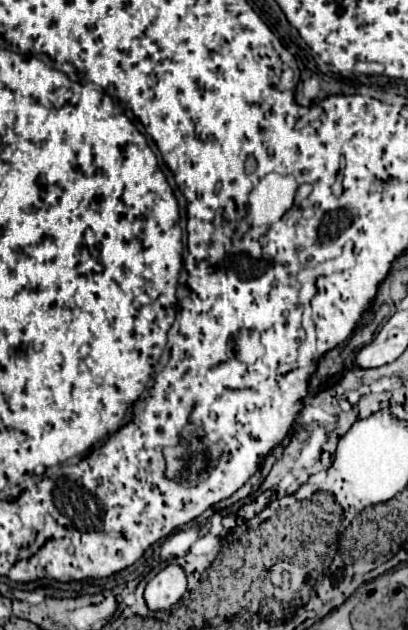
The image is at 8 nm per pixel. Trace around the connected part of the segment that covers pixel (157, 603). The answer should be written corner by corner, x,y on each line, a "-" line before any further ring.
168,564
146,584
146,604
150,610
164,610
174,606
186,592
186,574
178,564

